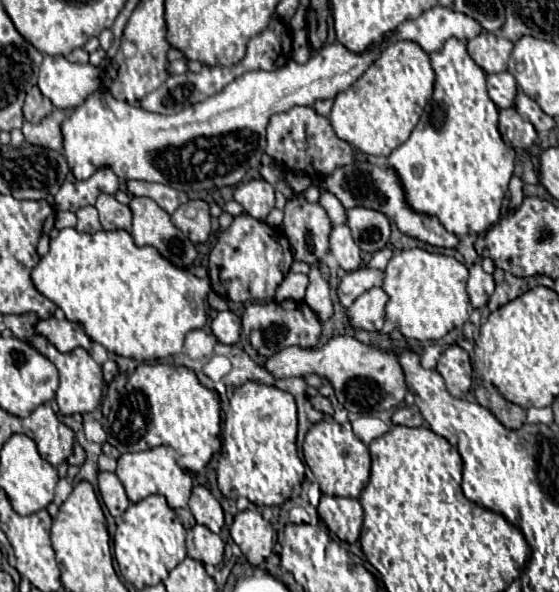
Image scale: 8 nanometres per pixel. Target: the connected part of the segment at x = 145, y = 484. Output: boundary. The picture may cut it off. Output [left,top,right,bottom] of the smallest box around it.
[116,447,192,509]

